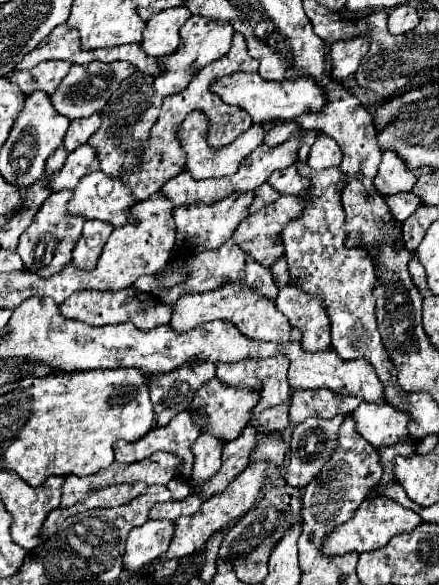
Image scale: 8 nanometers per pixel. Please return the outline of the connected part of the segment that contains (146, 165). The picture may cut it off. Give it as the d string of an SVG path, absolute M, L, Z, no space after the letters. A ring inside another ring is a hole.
M234 34L232 48L226 56L222 56L220 60L216 60L210 66L204 66L182 92L164 98L158 122L150 130L150 142L146 142L146 150L142 150L142 158L138 158L138 168L126 170L128 174L122 174L122 182L132 190L136 200L150 198L150 194L158 192L170 178L174 178L178 172L182 172L186 168L186 154L182 154L182 144L178 142L178 126L182 126L184 118L190 112L200 110L210 120L210 146L224 146L224 144L228 146L230 142L234 142L234 138L238 138L238 134L246 132L252 126L252 120L246 114L246 110L242 110L238 106L224 104L216 94L212 94L208 90L212 80L222 78L226 74L234 74L238 70L250 70L250 72L258 70L258 62L248 56L246 40L242 38L242 34Z

